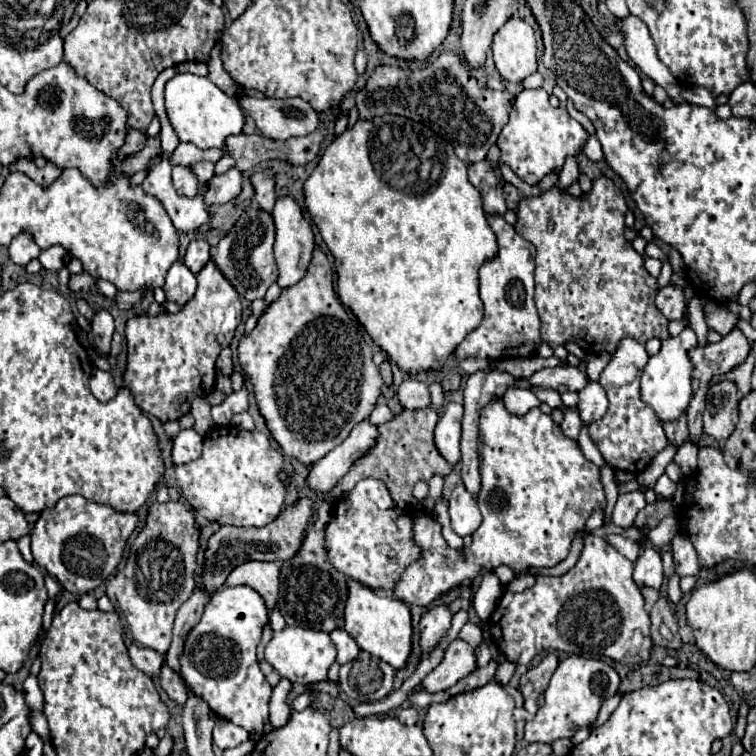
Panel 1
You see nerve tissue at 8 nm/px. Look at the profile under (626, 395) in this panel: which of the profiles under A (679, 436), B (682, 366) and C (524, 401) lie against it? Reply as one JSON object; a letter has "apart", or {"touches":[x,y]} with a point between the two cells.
{"A":{"touches":[665,434]},"B":{"touches":[641,397]},"C":"apart"}

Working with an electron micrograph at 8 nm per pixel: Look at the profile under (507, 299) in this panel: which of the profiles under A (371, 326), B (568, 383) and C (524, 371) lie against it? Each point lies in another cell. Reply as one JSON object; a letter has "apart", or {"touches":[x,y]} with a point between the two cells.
{"A":{"touches":[479,282]},"B":"apart","C":{"touches":[518,356]}}

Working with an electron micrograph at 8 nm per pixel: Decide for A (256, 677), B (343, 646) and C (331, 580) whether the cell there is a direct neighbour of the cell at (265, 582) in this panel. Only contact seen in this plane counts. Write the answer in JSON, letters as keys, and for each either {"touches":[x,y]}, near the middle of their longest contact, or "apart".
{"A":{"touches":[253,590]},"B":"apart","C":{"touches":[278,584]}}

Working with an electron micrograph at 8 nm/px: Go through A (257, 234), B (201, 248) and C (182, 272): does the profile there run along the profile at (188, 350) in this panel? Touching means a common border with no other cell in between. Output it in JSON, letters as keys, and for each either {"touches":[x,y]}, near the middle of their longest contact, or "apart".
{"A":{"touches":[227,278]},"B":{"touches":[203,265]},"C":{"touches":[194,292]}}

